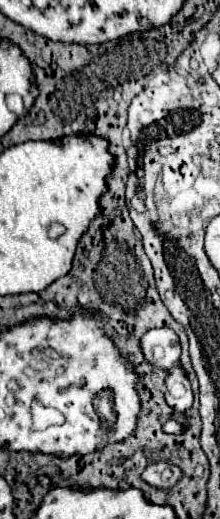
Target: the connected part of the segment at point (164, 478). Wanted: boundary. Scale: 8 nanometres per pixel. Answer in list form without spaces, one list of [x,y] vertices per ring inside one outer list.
[[[161,462],[149,464],[143,472],[143,480],[155,488],[171,488],[177,484],[181,476],[183,476],[181,468],[167,468],[167,466],[161,466]]]

